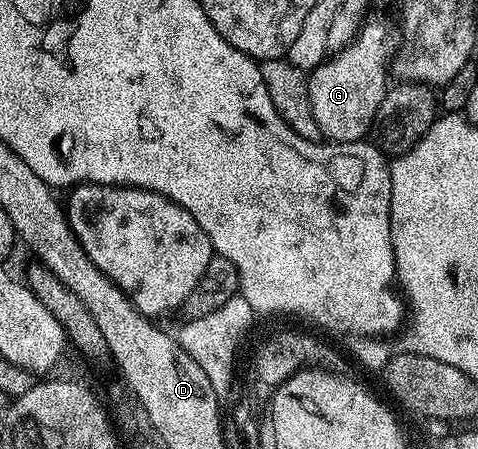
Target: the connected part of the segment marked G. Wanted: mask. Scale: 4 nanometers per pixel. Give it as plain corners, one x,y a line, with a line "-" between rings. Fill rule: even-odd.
370,18
361,24
357,38
347,45
336,57
326,58
308,76
311,109
322,136
334,144
359,143
374,130
379,105
389,92
391,64
399,51
399,42
389,32
381,19

